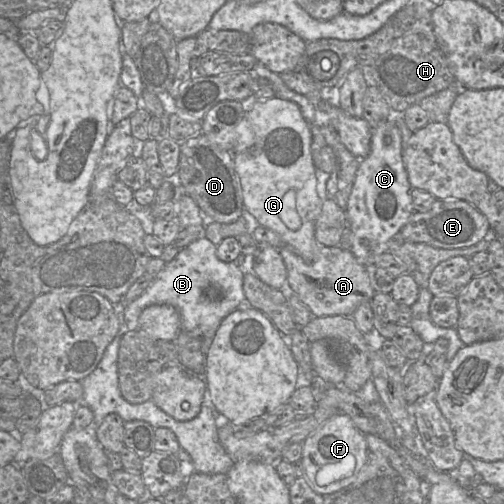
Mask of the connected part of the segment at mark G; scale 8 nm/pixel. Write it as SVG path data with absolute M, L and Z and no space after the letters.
M277 97L255 102L252 109L246 112L246 118L254 132L258 154L254 156L246 150L233 155L234 167L242 188L244 208L255 217L259 225L276 232L285 246L293 248L306 263L312 263L320 246L315 239L315 218L321 210L323 200L316 190L310 124L304 119L296 103Z

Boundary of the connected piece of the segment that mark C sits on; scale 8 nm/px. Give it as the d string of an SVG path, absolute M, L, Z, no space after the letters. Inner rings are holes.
M392 114L387 120L381 121L372 129L370 152L364 159L359 159L360 165L356 172L352 192L348 199L346 215L352 232L351 253L365 267L374 266L376 257L388 251L388 241L401 231L415 212L411 197L411 185L402 159L402 137Z

